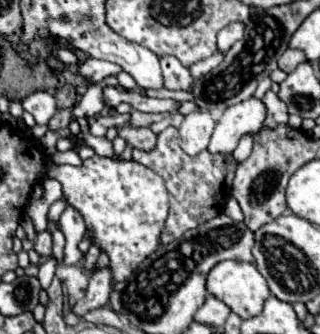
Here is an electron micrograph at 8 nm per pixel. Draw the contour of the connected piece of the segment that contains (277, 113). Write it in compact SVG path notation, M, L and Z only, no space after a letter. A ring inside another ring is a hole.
M268 91L262 101L264 101L266 109L268 109L266 127L276 127L280 123L288 123L288 107L286 107L286 103L276 93Z

